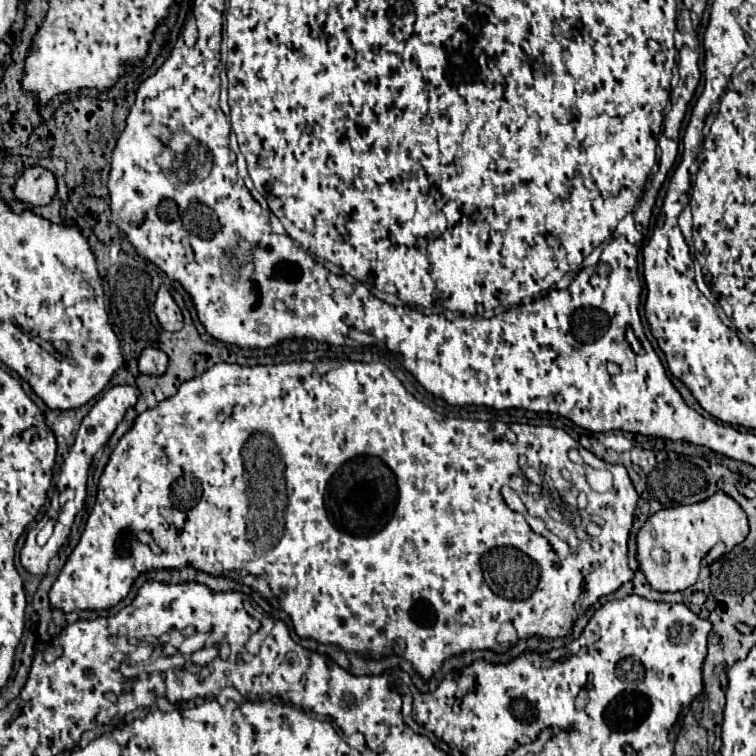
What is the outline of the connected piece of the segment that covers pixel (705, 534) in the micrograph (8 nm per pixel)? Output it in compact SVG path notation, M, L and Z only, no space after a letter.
M719 491L705 501L661 509L659 513L651 515L637 535L637 559L641 563L641 571L645 573L653 589L685 591L687 587L695 585L701 573L701 559L719 541L727 545L727 551L731 551L747 537L747 533L749 521L741 505L727 493Z

